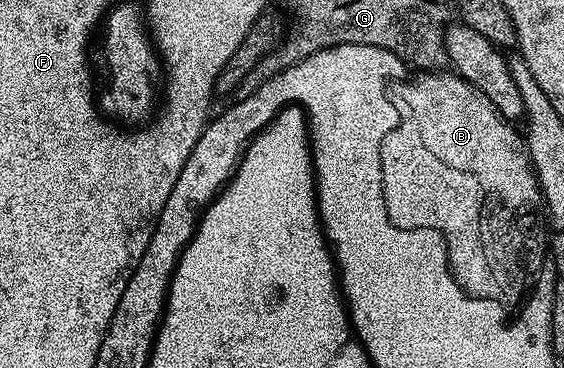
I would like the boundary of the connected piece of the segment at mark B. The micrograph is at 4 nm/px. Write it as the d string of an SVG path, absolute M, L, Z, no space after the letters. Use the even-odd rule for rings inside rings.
M445 69L419 74L418 83L413 83L407 89L408 100L415 103L416 118L420 124L421 135L425 143L432 148L446 163L460 167L464 171L473 171L478 175L483 185L491 185L494 189L506 189L513 192L515 197L521 197L525 204L542 200L541 184L537 181L537 172L533 169L533 162L529 160L529 148L526 140L516 131L510 120L504 119L493 107L483 101L479 89L470 87L469 83L456 73ZM457 91L465 91L458 101L457 107L453 102L457 99Z

